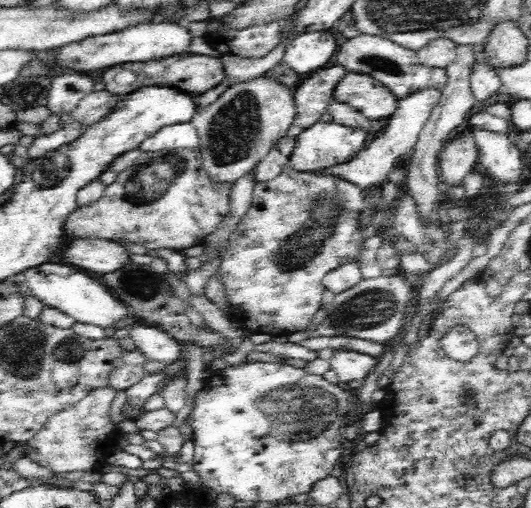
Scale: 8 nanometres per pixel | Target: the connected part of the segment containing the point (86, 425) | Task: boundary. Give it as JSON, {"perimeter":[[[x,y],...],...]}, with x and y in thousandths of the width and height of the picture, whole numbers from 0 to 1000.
{"perimeter":[[[194,764],[183,772],[171,772],[145,797],[104,813],[73,844],[66,860],[58,860],[51,868],[43,898],[104,933],[192,927],[218,884],[218,878],[209,870],[209,850],[217,833],[205,819],[205,805],[217,781],[218,768]]]}

